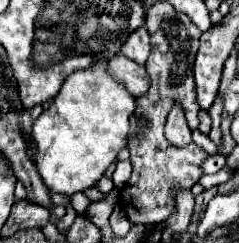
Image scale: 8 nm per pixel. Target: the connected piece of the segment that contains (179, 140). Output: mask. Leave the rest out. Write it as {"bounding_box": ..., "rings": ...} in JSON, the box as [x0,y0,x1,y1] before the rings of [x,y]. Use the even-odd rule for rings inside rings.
{"bounding_box":[166,107,192,147],"rings":[[[174,107],[168,113],[168,121],[166,121],[166,139],[174,145],[174,147],[186,147],[192,141],[192,131],[186,123],[184,111],[182,107]]]}

